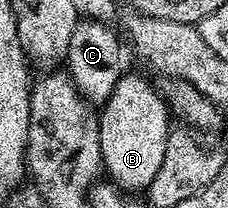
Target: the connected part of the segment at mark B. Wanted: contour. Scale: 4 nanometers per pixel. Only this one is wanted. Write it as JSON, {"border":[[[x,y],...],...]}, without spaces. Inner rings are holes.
{"border":[[[125,72],[118,84],[114,84],[108,99],[102,103],[98,117],[103,173],[112,185],[122,191],[147,191],[150,180],[154,180],[158,168],[162,168],[162,156],[166,156],[170,111],[165,95],[161,91],[159,94],[142,75]]]}

